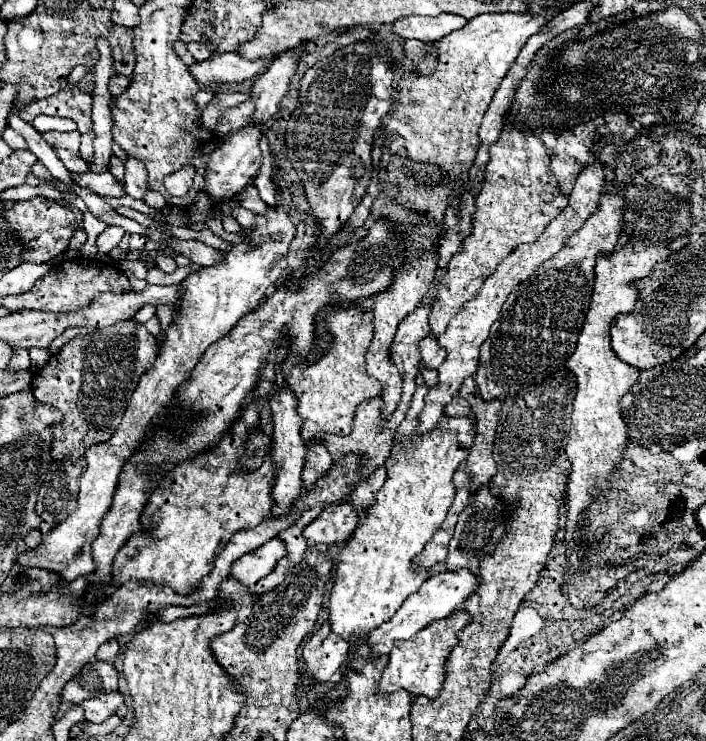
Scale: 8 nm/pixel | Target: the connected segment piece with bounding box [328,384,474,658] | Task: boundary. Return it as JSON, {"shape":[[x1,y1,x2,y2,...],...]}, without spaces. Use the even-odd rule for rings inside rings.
{"shape":[[426,384,416,386,408,414,394,434,392,452,386,460,386,482,338,556,328,608,332,632,352,644,350,658,368,658,368,632,390,620,402,602,428,580,428,572,410,570,410,562,444,522,454,498,452,474,468,456,474,440,474,422,468,416,442,416,438,428,418,434,418,414,424,408,426,394]]}

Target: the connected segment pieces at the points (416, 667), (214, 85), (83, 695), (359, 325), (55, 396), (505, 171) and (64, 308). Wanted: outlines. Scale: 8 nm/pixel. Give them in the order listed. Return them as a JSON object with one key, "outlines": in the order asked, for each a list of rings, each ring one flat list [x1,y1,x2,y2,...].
{"outlines":[[[456,610,448,618,440,622,432,622,432,626,426,626,416,634,416,638,406,642,396,642,396,646,390,652,390,660,384,668,382,680,380,680,380,692,390,694,398,690,406,690,412,696,426,696,436,698,444,684,444,666,450,650,458,644,458,634,468,624,468,612]],[[236,52,216,54,208,60,194,64,190,68,192,76,202,84,202,88,208,88,212,92,218,92,220,84,224,82,242,82,248,78,254,78,258,72,264,72,272,58,262,58,256,62,248,62,246,58,240,58]],[[90,662,80,672,80,678,74,678,64,686,66,702,80,704,98,692,116,692,118,690,118,672,112,664,106,662]],[[360,306,342,308,344,312,332,310,324,314,324,324,332,336,332,344,322,354,320,360,306,360,304,364,294,364,290,376,286,378,288,386,298,398,298,414,302,416,302,438,312,442,316,434,338,434,348,436,354,422,356,406,362,400,380,396,382,386,366,374,366,350,372,340,372,312,366,312]],[[126,320,110,328,102,328,90,336,76,336,74,340,66,342,58,354,50,356,50,360,34,374,32,392,40,402,48,402,64,414,64,420,52,426,52,434,54,434,52,458,56,462,66,462,72,458,80,460,92,444,102,444,116,432,124,416,124,410,132,398,132,392,138,386,138,380,142,378,144,372,152,368,156,360,158,354,156,350,158,350,156,338,148,334,142,324,136,324,134,320]],[[506,124,500,138,488,146,490,162,484,168,482,190,476,196,472,236,466,238,464,250,456,254,436,284,432,312,428,316,432,336,442,334,450,318,468,298,476,296,484,278,522,242,534,242,548,222,566,206,568,198,560,192,558,180,550,170,552,150,528,130,516,130]],[[76,256,72,260,62,260,48,274,38,278,34,286,18,296,4,298,4,308,8,310,42,310,42,312,68,312,68,310,80,310,88,306,88,300,94,294,100,292,126,292,130,290,130,282,126,274,114,266,106,264,102,260,92,260,86,256]]]}

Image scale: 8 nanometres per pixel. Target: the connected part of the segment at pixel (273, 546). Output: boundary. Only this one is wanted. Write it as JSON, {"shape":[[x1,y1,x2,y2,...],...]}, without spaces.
{"shape":[[274,538,272,542,266,542,264,546,238,558,230,568,230,576,244,586,254,586,260,578,268,576,274,570,276,562,284,558,284,554,286,554,284,542]]}

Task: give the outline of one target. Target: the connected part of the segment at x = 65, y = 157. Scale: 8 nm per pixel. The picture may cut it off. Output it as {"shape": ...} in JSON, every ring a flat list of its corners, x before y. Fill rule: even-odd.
{"shape":[[56,150,56,154,70,172,86,172,88,170,88,164,82,158,78,158,76,154,70,154,70,150]]}

